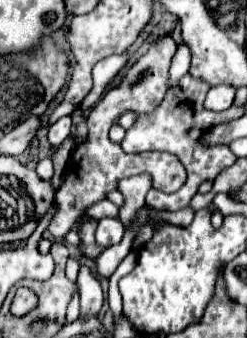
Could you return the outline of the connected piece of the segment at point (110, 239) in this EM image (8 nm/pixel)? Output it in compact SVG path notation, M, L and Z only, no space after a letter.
M102 218L98 222L98 230L96 230L96 240L102 246L112 246L118 244L124 235L125 228L120 220L114 218Z

